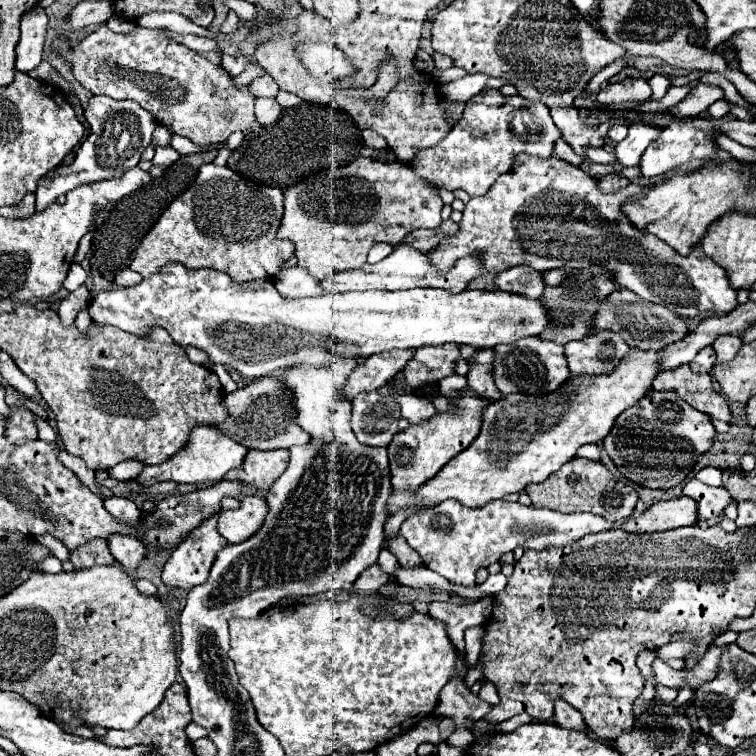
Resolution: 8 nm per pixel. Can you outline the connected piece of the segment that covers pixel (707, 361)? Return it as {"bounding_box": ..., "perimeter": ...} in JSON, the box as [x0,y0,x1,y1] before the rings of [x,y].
{"bounding_box":[689,346,715,372],"perimeter":[[[707,346],[707,348],[703,348],[703,350],[691,360],[689,368],[691,368],[693,372],[711,372],[713,364],[715,364],[715,352],[713,352],[711,346]]]}

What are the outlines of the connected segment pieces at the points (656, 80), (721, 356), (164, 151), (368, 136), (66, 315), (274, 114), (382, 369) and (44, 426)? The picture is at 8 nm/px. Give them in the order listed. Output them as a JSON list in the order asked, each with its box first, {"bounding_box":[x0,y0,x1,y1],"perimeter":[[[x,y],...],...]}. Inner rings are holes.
[{"bounding_box":[647,74,671,102],"perimeter":[[[655,74],[648,82],[651,88],[653,89],[653,91],[651,98],[647,102],[651,100],[660,100],[666,94],[668,88],[671,87],[669,78],[667,77],[667,75],[663,75],[663,74]]]},{"bounding_box":[713,334,741,362],"perimeter":[[[725,334],[725,336],[717,336],[715,342],[713,342],[713,348],[717,352],[717,362],[727,362],[727,360],[733,360],[737,350],[741,348],[741,338],[731,334]]]},{"bounding_box":[151,146,179,171],"perimeter":[[[165,146],[165,148],[157,148],[151,162],[153,162],[153,166],[159,166],[166,171],[179,157],[179,153],[171,146]]]},{"bounding_box":[363,130,387,150],"perimeter":[[[363,130],[363,140],[365,140],[365,146],[369,148],[375,148],[375,150],[385,150],[387,144],[385,144],[385,138],[373,130]]]},{"bounding_box":[57,286,92,326],"perimeter":[[[79,286],[77,290],[69,292],[69,294],[61,300],[59,310],[57,310],[57,314],[59,314],[59,318],[61,318],[61,324],[63,324],[63,326],[73,324],[77,312],[83,310],[85,306],[89,306],[91,300],[92,297],[86,286]]]},{"bounding_box":[255,98,281,126],"perimeter":[[[257,98],[255,100],[255,116],[259,126],[269,126],[281,116],[281,106],[275,98]]]},{"bounding_box":[341,350,415,402],"perimeter":[[[401,350],[401,352],[381,352],[377,356],[367,358],[349,374],[345,388],[341,388],[341,396],[353,402],[359,394],[377,390],[379,386],[387,384],[397,372],[401,372],[413,356],[415,350]]]},{"bounding_box":[35,415,57,443],"perimeter":[[[35,415],[35,419],[38,428],[38,439],[41,439],[47,443],[55,442],[57,434],[49,422],[37,415]]]}]

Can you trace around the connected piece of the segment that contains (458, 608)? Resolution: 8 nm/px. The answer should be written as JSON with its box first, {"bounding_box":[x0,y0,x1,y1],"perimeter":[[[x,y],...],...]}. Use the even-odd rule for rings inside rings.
{"bounding_box":[429,598,493,656],"perimeter":[[[483,598],[471,604],[451,604],[451,602],[431,602],[429,604],[429,616],[435,620],[441,620],[449,632],[449,640],[453,648],[457,648],[457,654],[465,656],[465,642],[463,632],[471,626],[481,626],[489,620],[493,608],[491,598]]]}

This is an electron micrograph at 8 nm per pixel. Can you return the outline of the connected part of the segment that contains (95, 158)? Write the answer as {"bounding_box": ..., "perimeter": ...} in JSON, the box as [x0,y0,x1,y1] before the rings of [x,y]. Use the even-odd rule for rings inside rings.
{"bounding_box":[35,94,157,212],"perimeter":[[[101,94],[89,98],[85,108],[85,120],[89,122],[91,134],[77,150],[77,158],[71,166],[57,166],[53,172],[49,172],[49,176],[39,180],[39,188],[35,192],[35,212],[43,212],[61,194],[67,194],[79,184],[117,178],[125,170],[137,166],[141,152],[151,144],[151,134],[157,126],[157,120],[153,120],[153,116],[145,112],[137,102],[113,100]]]}

